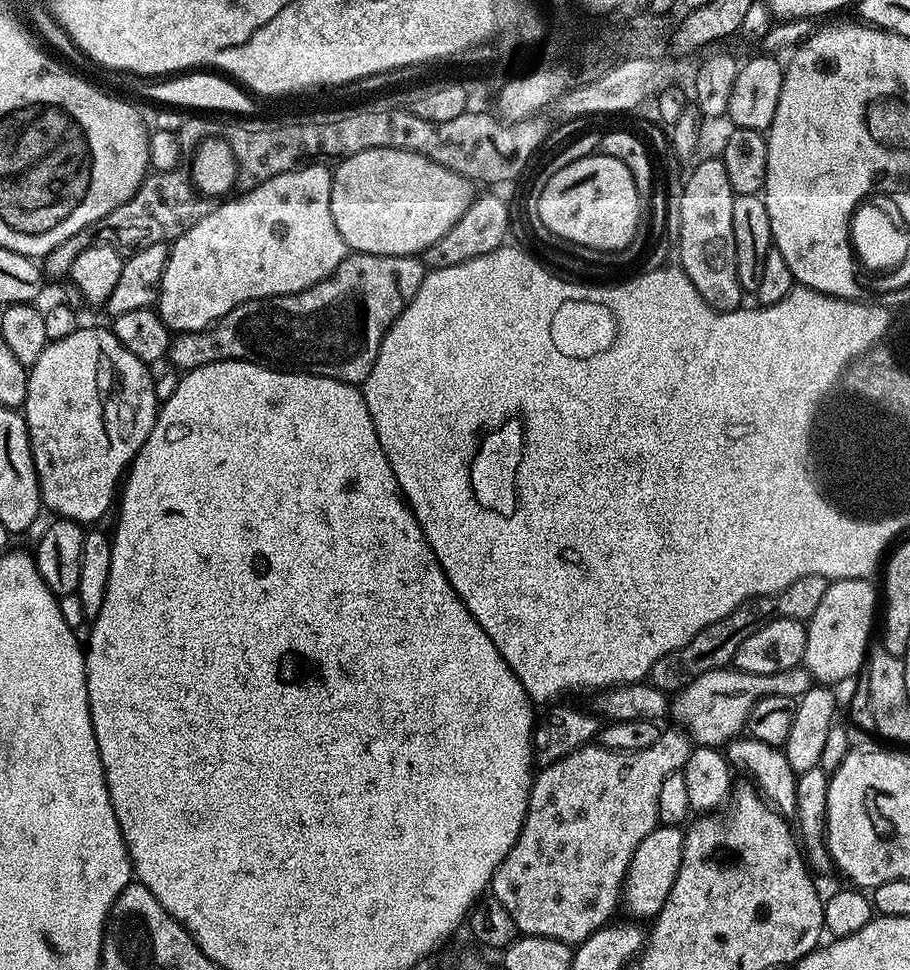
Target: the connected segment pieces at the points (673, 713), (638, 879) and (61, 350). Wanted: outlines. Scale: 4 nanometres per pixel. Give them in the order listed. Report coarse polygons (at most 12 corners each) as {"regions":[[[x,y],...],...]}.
{"regions":[[[735,666],[694,678],[670,716],[700,746],[745,731],[763,696],[814,687],[803,666],[750,674]],[[660,824],[634,850],[623,911],[654,918],[678,878],[685,829]],[[107,327],[30,365],[40,498],[113,511],[156,424],[154,376]]]}

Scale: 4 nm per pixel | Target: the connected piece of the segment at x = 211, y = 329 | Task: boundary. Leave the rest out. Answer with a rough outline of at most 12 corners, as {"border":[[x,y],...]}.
{"border":[[414,256],[333,276],[173,335],[167,363],[245,360],[363,385]]}

